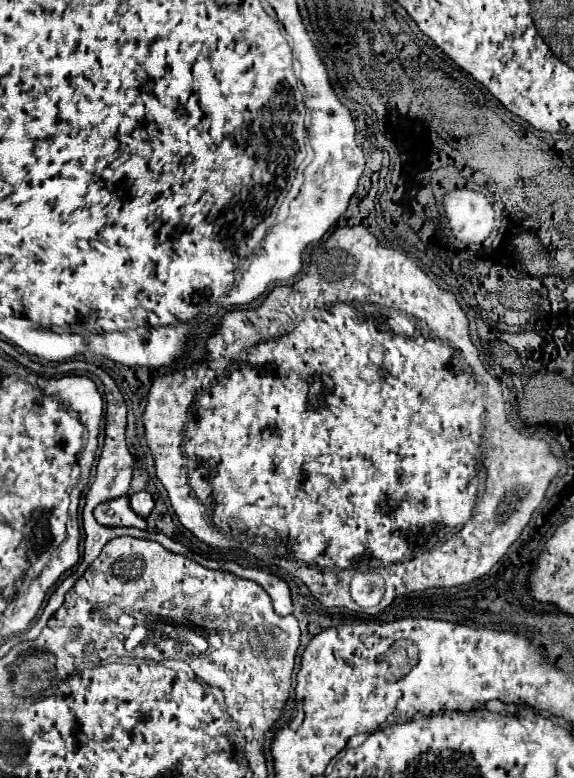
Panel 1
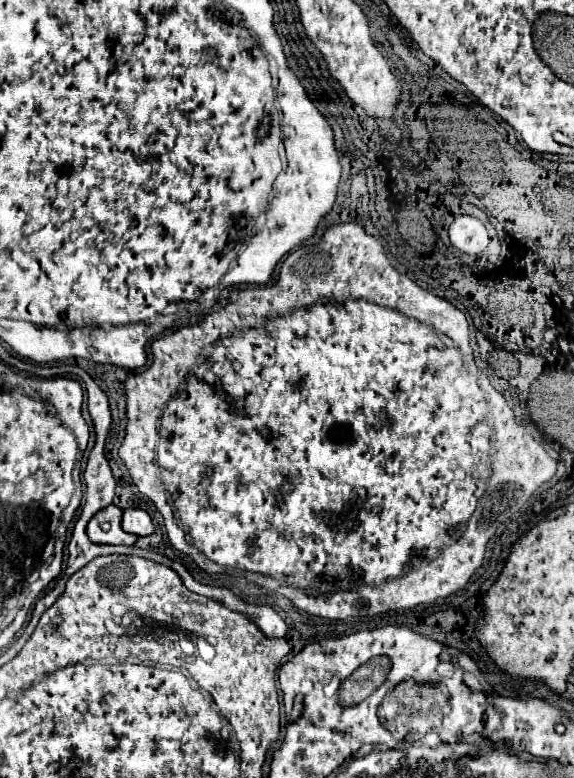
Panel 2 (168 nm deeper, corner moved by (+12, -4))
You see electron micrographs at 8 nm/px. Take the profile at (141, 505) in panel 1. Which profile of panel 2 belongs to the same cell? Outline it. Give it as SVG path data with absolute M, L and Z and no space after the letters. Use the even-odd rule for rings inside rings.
M124 509L124 517L122 517L122 527L128 531L128 533L134 533L134 535L150 535L154 531L154 525L152 525L152 519L146 511L142 509Z

